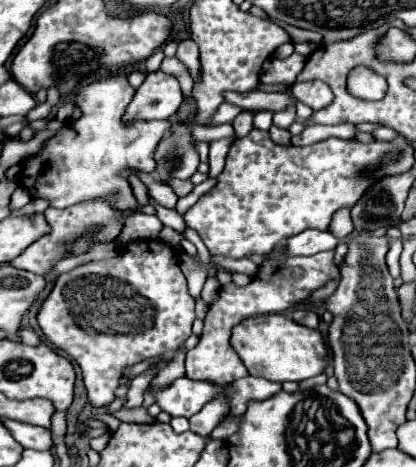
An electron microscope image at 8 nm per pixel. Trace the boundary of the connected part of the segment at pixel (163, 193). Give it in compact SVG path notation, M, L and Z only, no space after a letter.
M136 170L135 173L139 179L142 179L146 185L148 185L148 191L150 191L150 197L162 205L162 207L168 207L168 209L176 209L176 203L178 203L178 195L172 191L170 185L162 185L162 183L154 183L150 181L150 175Z

